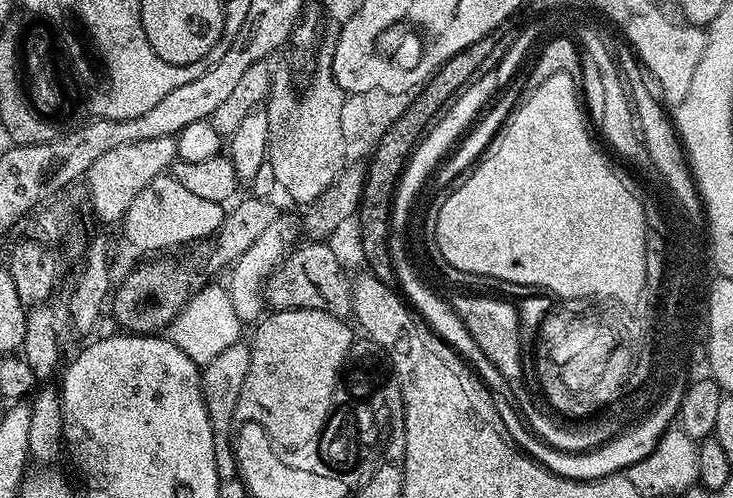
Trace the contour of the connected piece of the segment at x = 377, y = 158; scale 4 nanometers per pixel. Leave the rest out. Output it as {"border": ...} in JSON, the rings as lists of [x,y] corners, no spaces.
{"border":[[[491,35],[484,36],[480,41],[466,46],[460,53],[454,54],[445,61],[431,76],[426,83],[413,95],[409,105],[403,106],[400,117],[392,120],[392,125],[384,134],[376,148],[370,155],[364,174],[364,193],[360,199],[358,209],[358,221],[360,220],[360,248],[364,251],[364,260],[368,263],[367,271],[376,276],[384,284],[392,286],[396,284],[396,274],[391,262],[390,250],[388,249],[388,229],[391,226],[392,203],[396,196],[400,178],[404,169],[408,167],[408,160],[416,149],[424,135],[424,123],[432,112],[436,112],[436,104],[442,103],[448,98],[448,92],[456,89],[456,84],[468,80],[468,72],[484,60],[484,52],[497,51],[498,46]]]}

